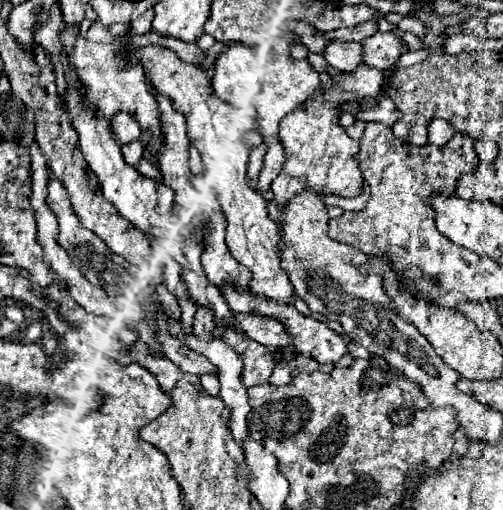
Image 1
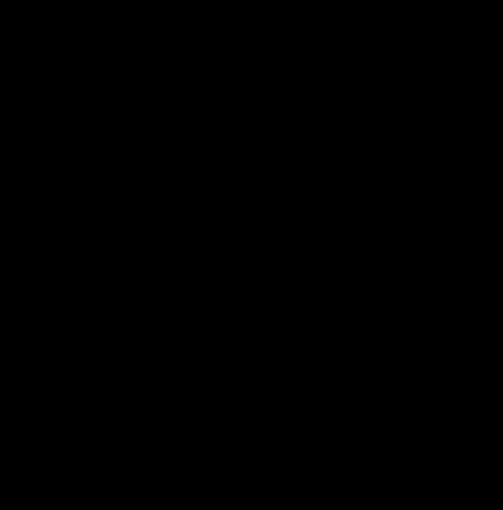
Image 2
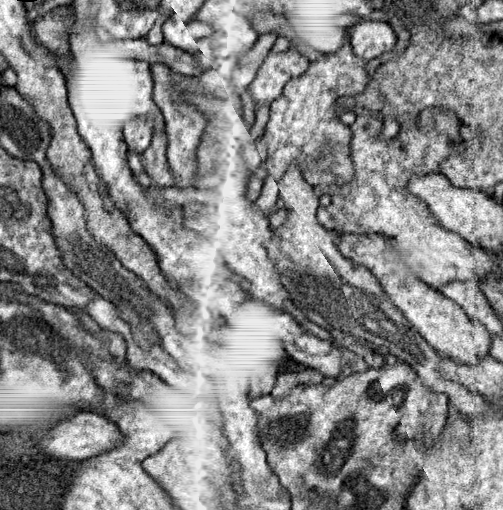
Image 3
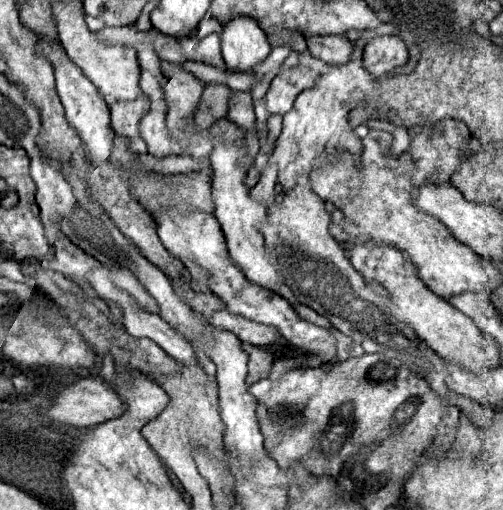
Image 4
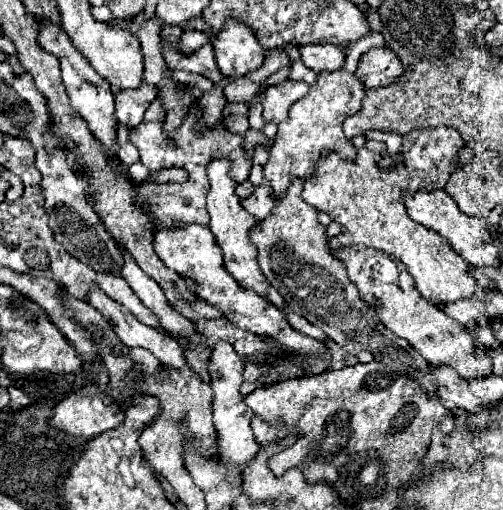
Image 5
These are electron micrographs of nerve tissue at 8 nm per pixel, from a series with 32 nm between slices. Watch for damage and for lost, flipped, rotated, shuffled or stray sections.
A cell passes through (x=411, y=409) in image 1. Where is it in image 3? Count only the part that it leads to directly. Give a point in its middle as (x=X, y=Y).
(x=363, y=444)

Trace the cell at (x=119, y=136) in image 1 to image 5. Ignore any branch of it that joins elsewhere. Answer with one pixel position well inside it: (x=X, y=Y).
(x=131, y=105)

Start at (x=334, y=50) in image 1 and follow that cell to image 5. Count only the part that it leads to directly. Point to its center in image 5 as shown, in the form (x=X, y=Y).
(x=319, y=58)

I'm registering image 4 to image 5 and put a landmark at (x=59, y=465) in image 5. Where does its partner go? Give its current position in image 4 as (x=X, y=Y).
(x=64, y=455)

